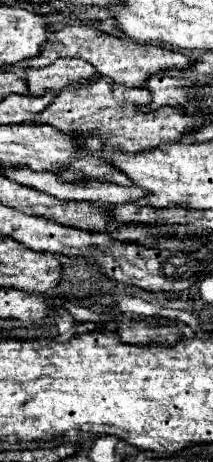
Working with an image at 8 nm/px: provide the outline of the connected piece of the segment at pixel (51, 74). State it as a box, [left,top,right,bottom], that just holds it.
[26,59,96,97]

